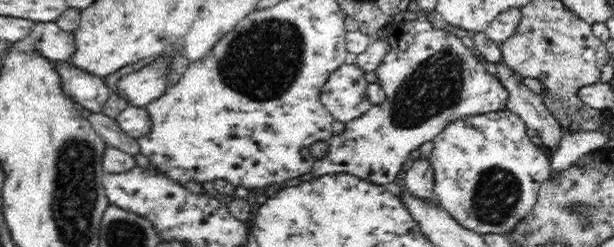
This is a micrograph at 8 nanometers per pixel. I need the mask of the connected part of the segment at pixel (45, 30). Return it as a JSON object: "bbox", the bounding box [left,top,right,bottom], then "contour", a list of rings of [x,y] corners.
{"bbox":[29,21,75,62],"contour":[[[55,21],[35,23],[29,36],[34,41],[34,48],[52,62],[70,62],[75,51],[75,34],[62,30]]]}

